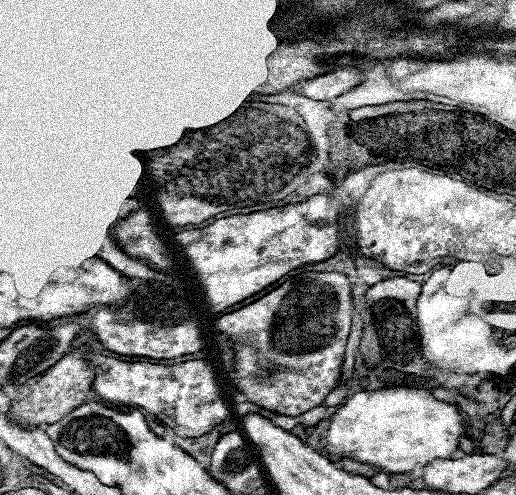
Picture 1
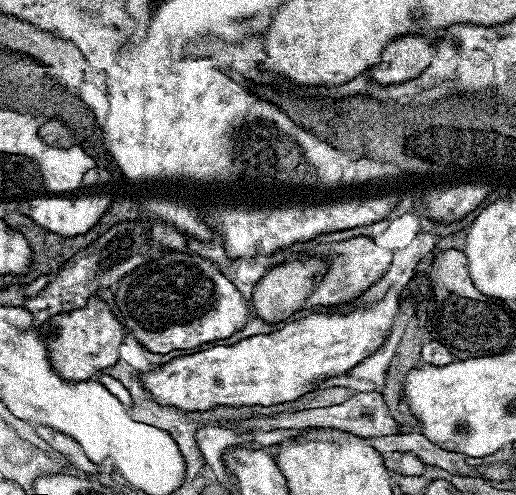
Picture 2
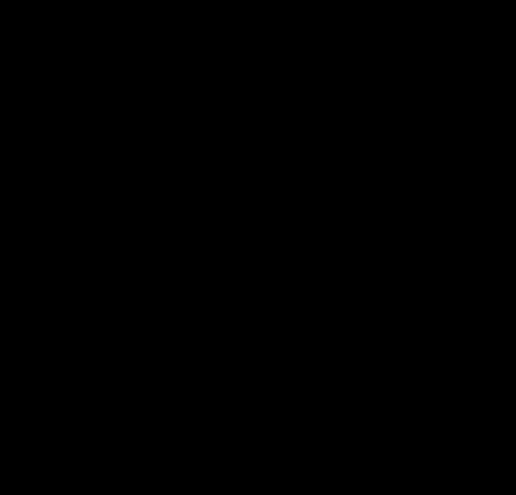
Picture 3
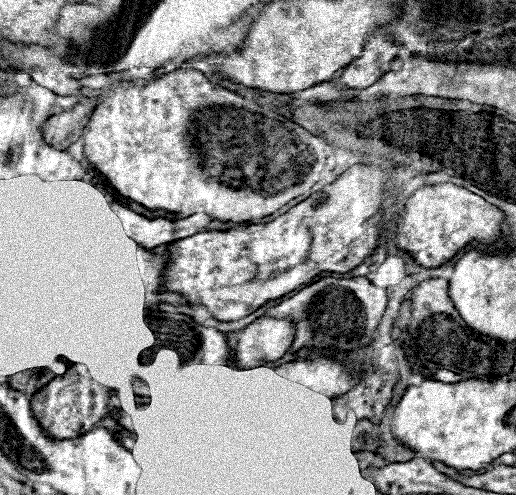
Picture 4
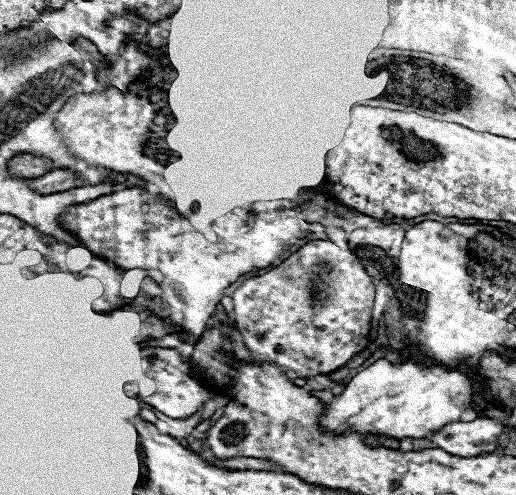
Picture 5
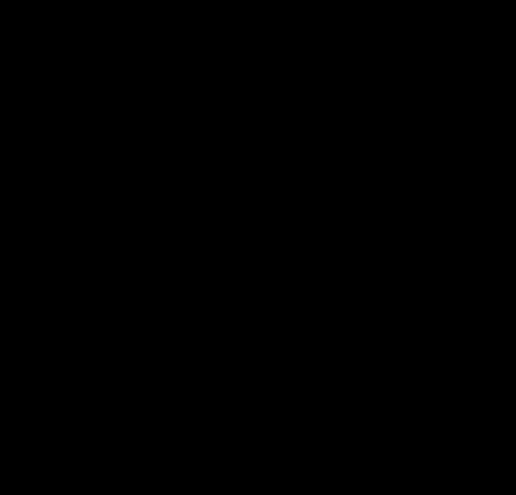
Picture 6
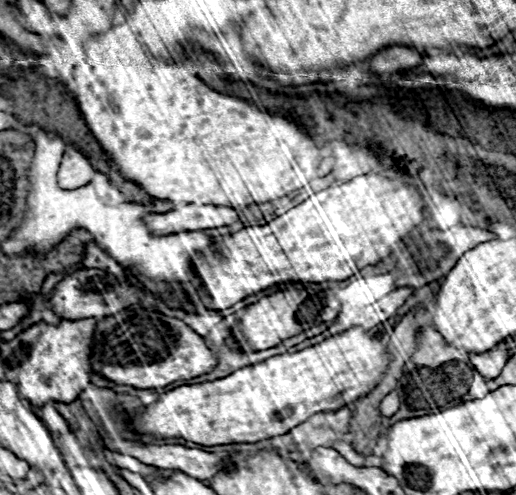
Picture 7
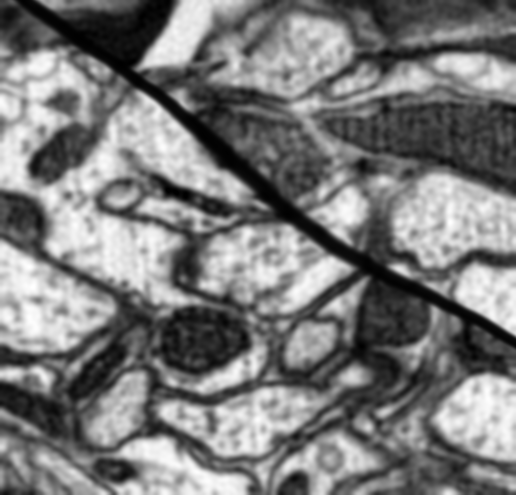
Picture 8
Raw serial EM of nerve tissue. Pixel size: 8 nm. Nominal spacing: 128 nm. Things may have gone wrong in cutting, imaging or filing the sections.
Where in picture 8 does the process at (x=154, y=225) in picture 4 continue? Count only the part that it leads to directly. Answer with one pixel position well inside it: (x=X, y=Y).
(x=180, y=213)

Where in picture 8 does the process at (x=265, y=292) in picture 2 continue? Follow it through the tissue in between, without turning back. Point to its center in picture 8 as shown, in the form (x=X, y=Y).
(x=311, y=344)

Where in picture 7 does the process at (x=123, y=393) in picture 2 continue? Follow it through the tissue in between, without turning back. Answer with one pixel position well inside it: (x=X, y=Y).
(x=57, y=424)

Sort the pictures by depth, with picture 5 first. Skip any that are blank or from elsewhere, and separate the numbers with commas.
5, 1, 8, 4, 2, 7

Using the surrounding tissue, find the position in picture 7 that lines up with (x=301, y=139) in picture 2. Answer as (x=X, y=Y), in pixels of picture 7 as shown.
(x=272, y=141)

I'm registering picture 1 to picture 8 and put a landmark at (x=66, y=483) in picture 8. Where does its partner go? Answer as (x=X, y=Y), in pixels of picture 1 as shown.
(x=19, y=440)

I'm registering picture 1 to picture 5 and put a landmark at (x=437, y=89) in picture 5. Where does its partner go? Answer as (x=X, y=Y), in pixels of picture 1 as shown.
(x=457, y=144)

